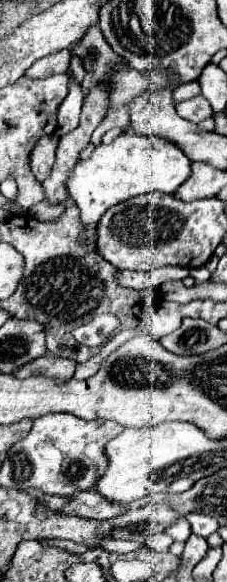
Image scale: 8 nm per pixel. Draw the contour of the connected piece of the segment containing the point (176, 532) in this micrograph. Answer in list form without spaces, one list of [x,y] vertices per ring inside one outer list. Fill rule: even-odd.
[[[177,518],[175,522],[171,522],[165,528],[165,534],[169,534],[173,540],[187,540],[191,530],[189,530],[189,522],[185,518]]]

